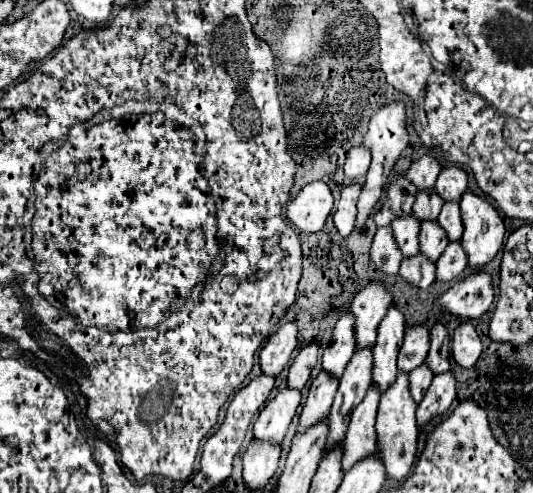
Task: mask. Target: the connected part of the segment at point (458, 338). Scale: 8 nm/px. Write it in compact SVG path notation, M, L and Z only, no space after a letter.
M472 323L458 325L452 337L452 359L462 369L470 369L476 365L480 353L482 353L482 343L474 325Z

